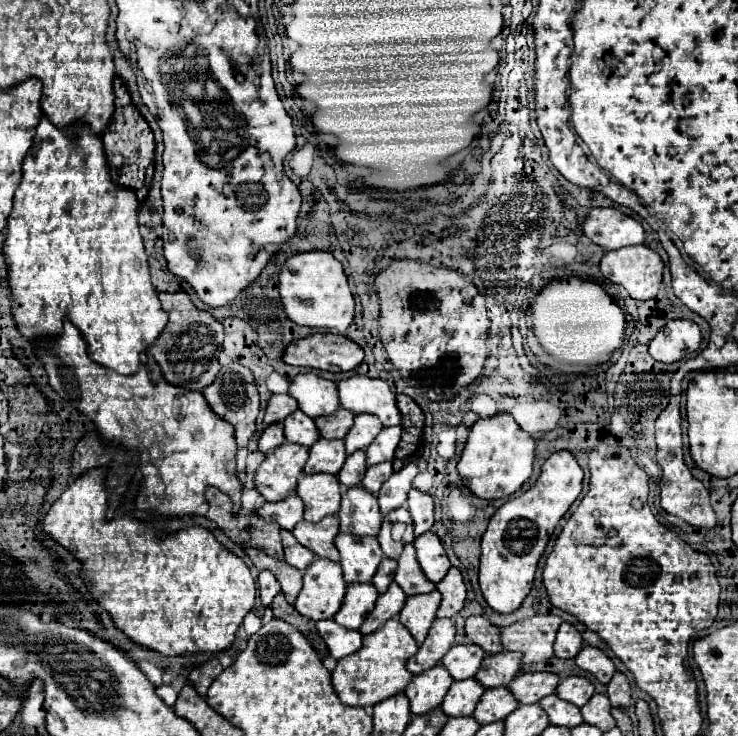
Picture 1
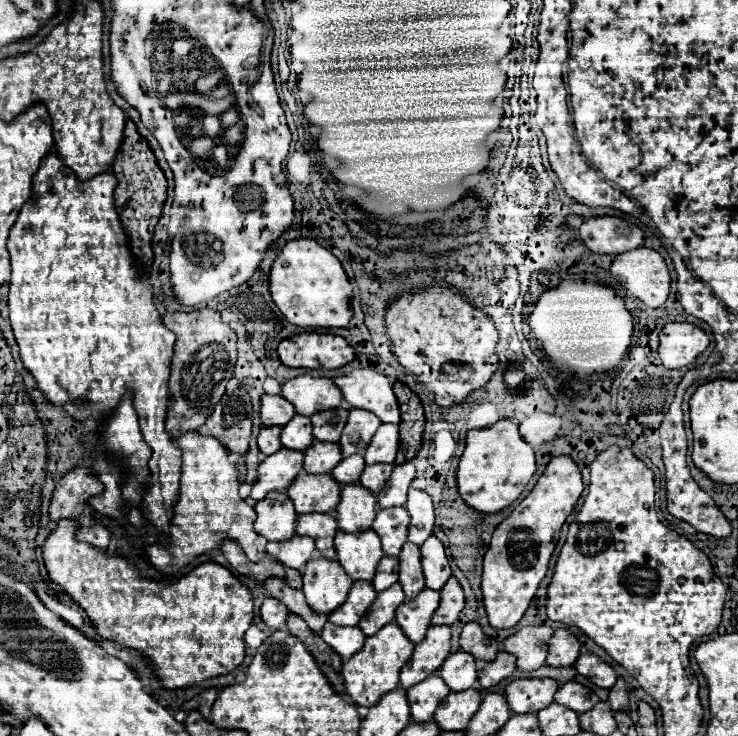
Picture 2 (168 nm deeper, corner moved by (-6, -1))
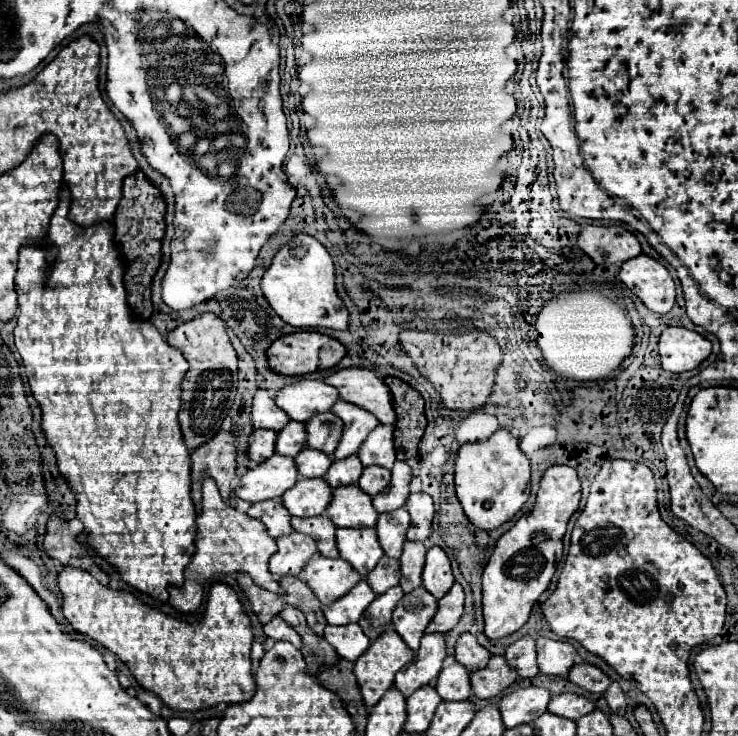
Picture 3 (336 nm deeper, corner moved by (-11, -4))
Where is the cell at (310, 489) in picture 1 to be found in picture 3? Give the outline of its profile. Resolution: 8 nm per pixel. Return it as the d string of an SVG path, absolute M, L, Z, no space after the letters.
M299 479L281 497L283 507L297 517L323 515L333 489L323 479Z

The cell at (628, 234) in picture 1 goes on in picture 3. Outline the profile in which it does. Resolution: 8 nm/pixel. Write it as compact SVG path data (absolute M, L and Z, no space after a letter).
M583 225L577 245L595 263L621 265L641 253L637 237L621 225Z

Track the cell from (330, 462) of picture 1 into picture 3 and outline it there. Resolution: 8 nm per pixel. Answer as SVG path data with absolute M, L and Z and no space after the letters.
M305 447L295 457L295 465L297 465L299 475L303 475L303 477L323 477L327 473L327 469L331 467L331 457L323 455L321 451L311 451Z

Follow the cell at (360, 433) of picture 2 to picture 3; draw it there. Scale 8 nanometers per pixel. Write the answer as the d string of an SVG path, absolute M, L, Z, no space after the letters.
M337 401L335 407L331 407L331 413L335 413L339 419L343 419L343 437L335 449L337 459L345 459L347 455L355 455L363 443L363 439L367 439L367 435L379 425L379 421L375 419L375 415L371 415L369 411L363 411L347 401Z

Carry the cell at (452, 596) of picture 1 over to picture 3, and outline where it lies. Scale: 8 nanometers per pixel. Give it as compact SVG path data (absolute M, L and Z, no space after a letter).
M455 583L449 593L437 601L437 613L427 625L425 633L449 633L459 617L463 615L463 589L459 583Z

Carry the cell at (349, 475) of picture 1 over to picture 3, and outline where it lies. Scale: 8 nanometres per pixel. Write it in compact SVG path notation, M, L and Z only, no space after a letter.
M349 455L347 459L335 459L323 477L333 489L349 483L357 483L359 475L363 473L363 465L359 463L357 455Z

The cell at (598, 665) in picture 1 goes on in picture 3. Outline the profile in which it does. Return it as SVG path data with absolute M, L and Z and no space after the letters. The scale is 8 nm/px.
M589 663L573 665L567 679L569 679L571 683L587 689L589 693L597 693L597 695L601 695L601 693L609 687L609 683L611 683L609 677L607 677L601 669L593 667L593 665L589 665Z

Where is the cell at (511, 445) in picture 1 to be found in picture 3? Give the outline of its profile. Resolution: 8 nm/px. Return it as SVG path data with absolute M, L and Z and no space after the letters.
M495 431L483 443L467 443L459 447L455 459L455 495L465 517L477 529L489 531L507 523L529 499L531 463L519 449L519 441L507 431Z

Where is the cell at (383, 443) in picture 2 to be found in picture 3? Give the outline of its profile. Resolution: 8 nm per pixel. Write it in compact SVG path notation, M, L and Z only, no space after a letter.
M377 425L369 437L359 447L359 459L363 467L381 465L391 469L395 463L395 447L393 447L393 425Z

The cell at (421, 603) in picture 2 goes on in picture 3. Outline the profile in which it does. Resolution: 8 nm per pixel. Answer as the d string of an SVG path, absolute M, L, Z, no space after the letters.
M423 587L405 593L393 611L393 625L409 649L419 649L419 639L425 633L427 623L437 611L437 599L431 597Z

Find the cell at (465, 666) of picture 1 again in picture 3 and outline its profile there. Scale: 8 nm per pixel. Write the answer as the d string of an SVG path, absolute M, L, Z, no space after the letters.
M459 663L441 669L435 689L443 701L465 701L471 697L469 673Z

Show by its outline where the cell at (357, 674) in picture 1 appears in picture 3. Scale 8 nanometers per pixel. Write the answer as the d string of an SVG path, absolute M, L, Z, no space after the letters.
M387 629L369 649L355 661L355 677L363 695L363 703L373 707L387 689L393 687L395 673L411 663L413 651L403 643L395 629Z

